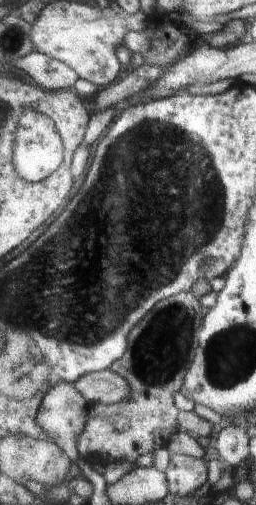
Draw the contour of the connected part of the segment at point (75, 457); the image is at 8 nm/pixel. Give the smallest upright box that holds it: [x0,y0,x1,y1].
[38,382,91,464]

